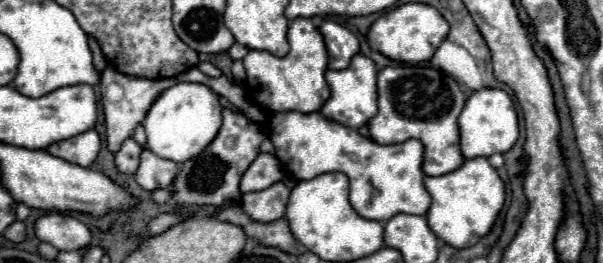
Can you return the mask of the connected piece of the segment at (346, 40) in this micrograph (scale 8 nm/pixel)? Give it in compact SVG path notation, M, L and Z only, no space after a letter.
M330 19L322 21L320 33L324 35L328 47L328 57L330 57L328 69L346 69L350 65L350 59L360 51L360 43L356 35L350 29Z

